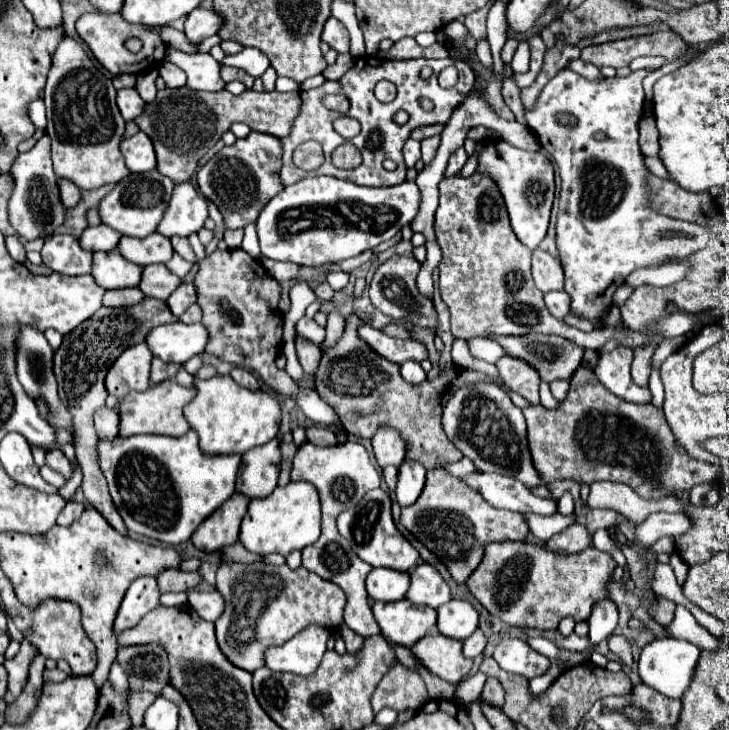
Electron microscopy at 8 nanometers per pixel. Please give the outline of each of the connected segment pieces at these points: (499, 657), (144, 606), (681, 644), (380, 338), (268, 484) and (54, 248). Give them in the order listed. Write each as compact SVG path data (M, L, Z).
M502 639L494 649L494 661L500 669L508 673L522 675L526 679L534 675L544 675L550 669L550 659L538 651L534 651L522 639Z
M138 577L124 595L118 617L114 621L114 631L120 633L134 627L148 611L160 605L160 595L162 593L156 585L156 577Z
M672 637L654 639L640 653L640 659L638 659L640 679L648 687L662 691L662 695L666 695L666 697L682 697L682 693L686 691L686 687L692 679L698 655L700 655L700 649L694 643L688 643L682 639L672 639Z
M362 325L358 329L358 335L362 341L368 343L368 347L372 351L376 351L380 357L384 357L396 365L402 365L406 361L424 361L426 359L426 347L416 339L410 339L410 341L392 339L370 325Z
M272 439L266 445L250 449L242 455L242 469L236 481L236 493L246 497L268 497L280 473L280 449L278 439Z
M60 233L60 239L44 241L42 261L52 271L58 271L64 275L84 275L84 273L90 273L92 253L80 249L76 237Z

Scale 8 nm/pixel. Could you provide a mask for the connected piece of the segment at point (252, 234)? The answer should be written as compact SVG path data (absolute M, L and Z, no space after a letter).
M252 223L245 227L241 248L255 259L260 258L261 250L258 243L256 223Z

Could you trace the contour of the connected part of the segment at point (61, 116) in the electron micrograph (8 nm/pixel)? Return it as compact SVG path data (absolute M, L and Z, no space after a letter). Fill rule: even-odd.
M64 37L54 53L44 103L48 113L46 133L52 139L52 163L58 177L70 179L80 189L96 189L106 183L118 183L130 173L118 149L126 123L116 107L112 79L104 77L86 51L70 37Z

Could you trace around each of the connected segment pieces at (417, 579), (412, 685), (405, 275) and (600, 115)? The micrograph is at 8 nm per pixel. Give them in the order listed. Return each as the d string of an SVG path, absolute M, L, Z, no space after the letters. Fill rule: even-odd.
M424 563L410 573L410 589L406 593L406 599L414 605L428 605L432 609L438 609L450 601L450 589L438 571L432 565Z
M398 663L392 665L392 669L378 683L372 695L372 709L378 713L380 709L390 707L400 713L406 709L420 709L428 701L428 691L424 689L424 681L420 681L418 673L408 671L402 663Z
M392 255L388 261L384 261L370 283L370 301L376 309L380 309L384 315L392 319L404 319L418 327L438 327L438 313L434 307L434 301L424 297L416 287L420 263L414 257L406 255Z
M562 69L554 75L540 97L536 99L532 109L524 111L528 127L538 135L538 141L546 145L548 153L558 163L558 171L562 177L560 191L560 211L556 221L556 247L558 259L562 263L566 285L564 291L570 293L570 311L576 317L582 317L594 325L594 329L602 329L600 317L612 305L612 295L618 285L624 283L624 277L636 267L660 265L670 257L686 257L704 249L710 233L708 229L670 219L654 213L648 205L648 189L646 189L646 165L638 147L638 121L644 105L644 89L642 79L650 73L650 69L634 71L628 77L612 77L608 81L588 81L570 69ZM566 113L576 117L576 125L562 125L556 115Z

